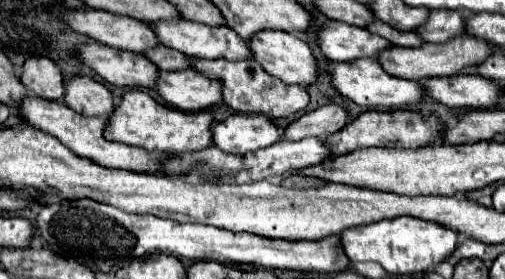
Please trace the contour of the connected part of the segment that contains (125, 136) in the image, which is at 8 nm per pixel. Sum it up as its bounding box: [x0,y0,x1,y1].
[104,90,212,154]

